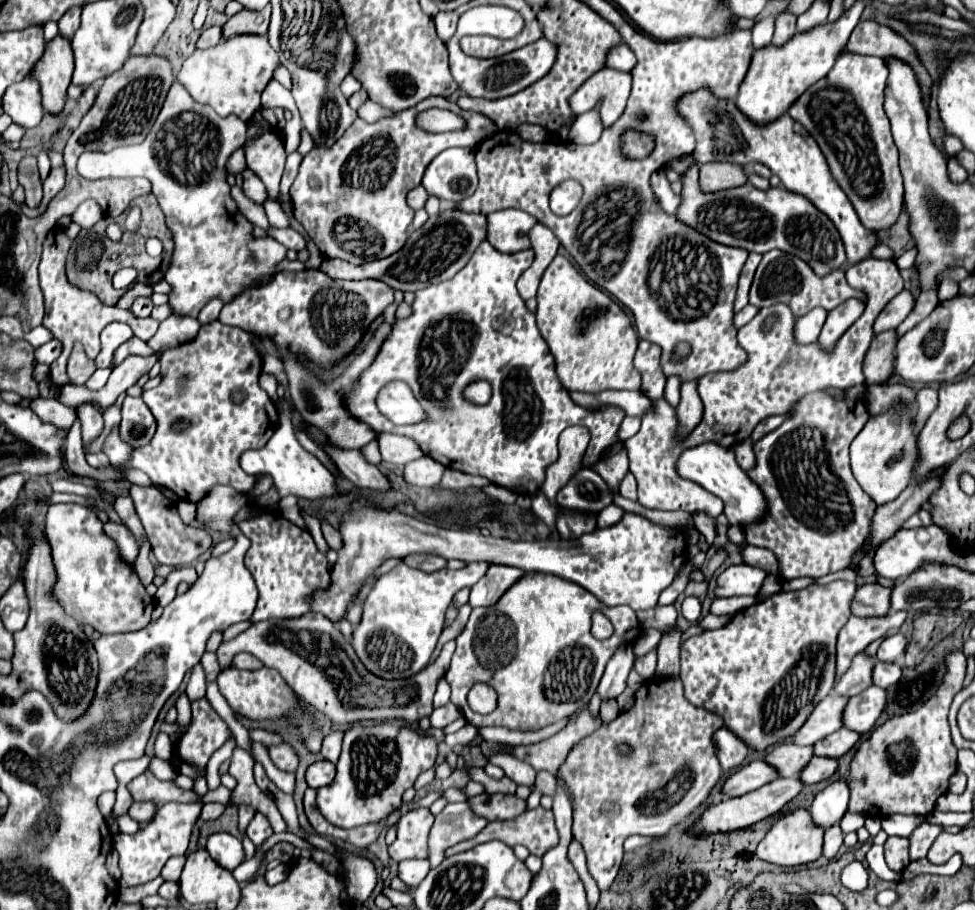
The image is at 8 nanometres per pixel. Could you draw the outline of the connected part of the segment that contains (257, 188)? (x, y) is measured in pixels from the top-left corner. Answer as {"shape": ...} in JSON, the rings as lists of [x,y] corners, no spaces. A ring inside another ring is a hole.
{"shape":[[[249,169],[243,171],[243,179],[245,179],[243,181],[245,197],[249,197],[253,203],[265,203],[267,191],[265,191],[265,185],[261,183],[261,179],[255,173],[251,173]]]}

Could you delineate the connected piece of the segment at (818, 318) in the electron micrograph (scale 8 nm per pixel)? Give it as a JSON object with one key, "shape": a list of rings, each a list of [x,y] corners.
{"shape":[[[813,309],[811,313],[803,315],[797,321],[797,327],[795,327],[795,339],[799,343],[811,343],[811,341],[815,341],[819,337],[819,333],[821,333],[825,317],[827,317],[825,309]]]}

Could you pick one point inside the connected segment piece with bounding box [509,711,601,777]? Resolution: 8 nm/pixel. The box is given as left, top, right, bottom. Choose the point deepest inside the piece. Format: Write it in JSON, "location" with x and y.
{"location":[547,755]}

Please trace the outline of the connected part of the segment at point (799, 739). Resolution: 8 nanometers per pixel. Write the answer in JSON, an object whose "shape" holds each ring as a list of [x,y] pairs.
{"shape":[[[835,693],[827,695],[791,741],[797,745],[815,745],[815,741],[839,731],[843,727],[843,709],[847,701],[849,697],[839,697]]]}

